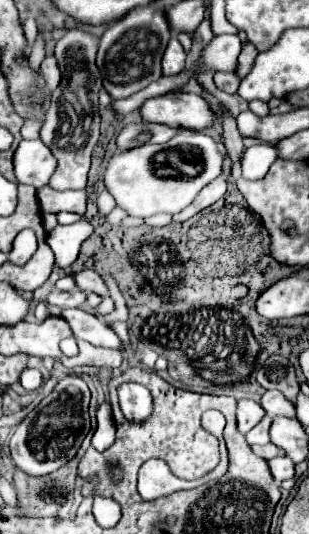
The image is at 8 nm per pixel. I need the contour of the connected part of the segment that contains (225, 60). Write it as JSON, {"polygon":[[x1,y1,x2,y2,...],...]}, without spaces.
{"polygon":[[218,35,204,49,200,65,196,73,212,69,212,71,230,71,236,67,236,59,240,53,242,41,238,35]]}

